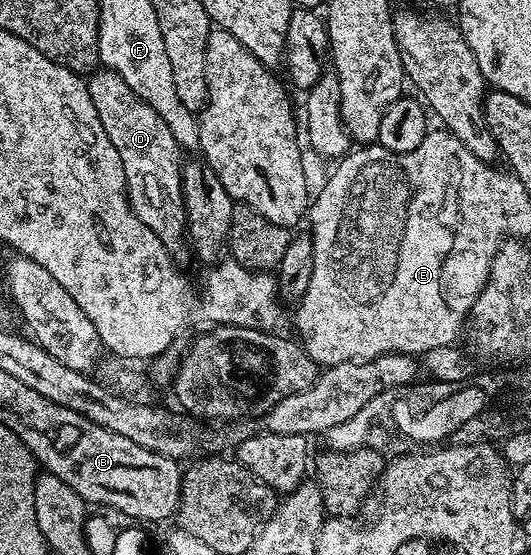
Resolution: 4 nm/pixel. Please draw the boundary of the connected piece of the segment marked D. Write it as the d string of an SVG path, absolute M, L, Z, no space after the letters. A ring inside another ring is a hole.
M99 69L86 80L97 117L113 141L113 149L121 156L127 182L127 203L131 212L161 241L168 251L178 252L187 235L186 207L183 200L183 167L179 163L181 148L169 126L149 105L139 99L116 72Z

